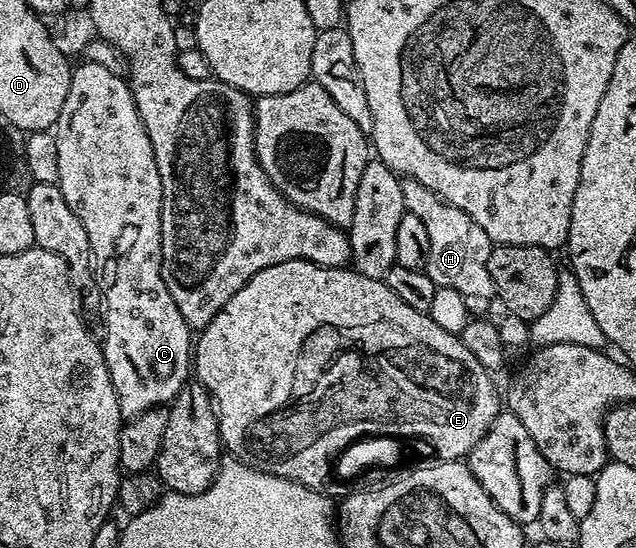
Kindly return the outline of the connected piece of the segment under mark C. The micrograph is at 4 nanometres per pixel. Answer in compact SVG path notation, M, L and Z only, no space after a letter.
M89 62L75 67L70 74L68 98L64 98L64 110L60 110L60 118L53 129L56 138L56 155L60 157L60 178L58 188L64 194L64 202L72 206L72 214L84 222L84 230L88 230L88 242L96 265L96 288L102 291L102 308L106 311L106 337L100 343L104 362L108 366L108 374L112 378L112 386L116 390L118 405L123 417L133 418L144 414L150 408L169 405L178 397L178 392L192 376L192 330L184 322L184 316L168 294L168 286L164 286L162 277L162 187L160 186L160 170L156 170L156 158L152 154L152 142L148 142L148 134L144 130L144 122L136 110L136 102L130 93L130 85L122 76L112 74L108 66L100 66Z

